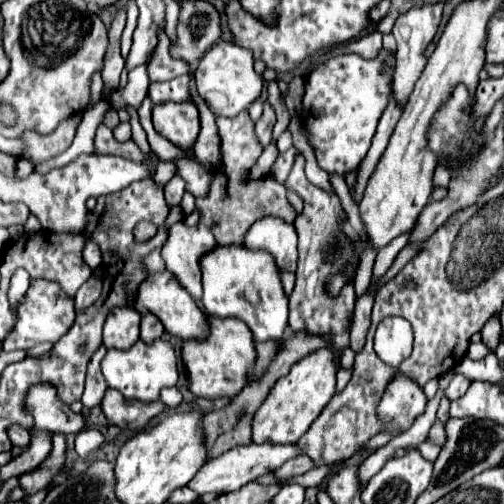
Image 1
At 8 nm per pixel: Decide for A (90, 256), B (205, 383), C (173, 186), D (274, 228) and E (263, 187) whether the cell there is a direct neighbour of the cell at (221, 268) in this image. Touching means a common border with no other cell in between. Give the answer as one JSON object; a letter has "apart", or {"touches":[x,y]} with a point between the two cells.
{"A":"apart","B":{"touches":[238,319]},"C":"apart","D":{"touches":[263,250]},"E":{"touches":[230,243]}}

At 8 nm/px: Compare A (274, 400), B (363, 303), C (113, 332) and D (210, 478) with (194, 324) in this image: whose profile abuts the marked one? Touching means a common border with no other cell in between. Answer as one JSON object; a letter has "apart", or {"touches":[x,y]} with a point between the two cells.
{"A":"apart","B":"apart","C":{"touches":[136,311]},"D":"apart"}

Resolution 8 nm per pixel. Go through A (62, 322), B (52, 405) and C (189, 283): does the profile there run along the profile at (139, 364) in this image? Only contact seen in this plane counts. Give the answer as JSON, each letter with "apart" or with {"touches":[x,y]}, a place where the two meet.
{"A":"apart","B":"apart","C":"apart"}

